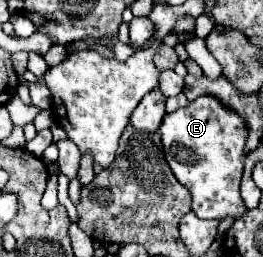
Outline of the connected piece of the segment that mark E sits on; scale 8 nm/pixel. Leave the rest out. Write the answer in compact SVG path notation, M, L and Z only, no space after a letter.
M199 96L189 106L179 108L173 114L165 114L159 132L161 132L161 144L163 144L167 164L171 166L175 178L193 196L193 212L199 218L225 218L225 216L241 218L247 210L243 206L243 200L241 200L241 194L239 194L239 182L241 182L243 164L245 164L243 146L245 146L245 138L247 138L243 120L235 112L229 112L217 98Z

